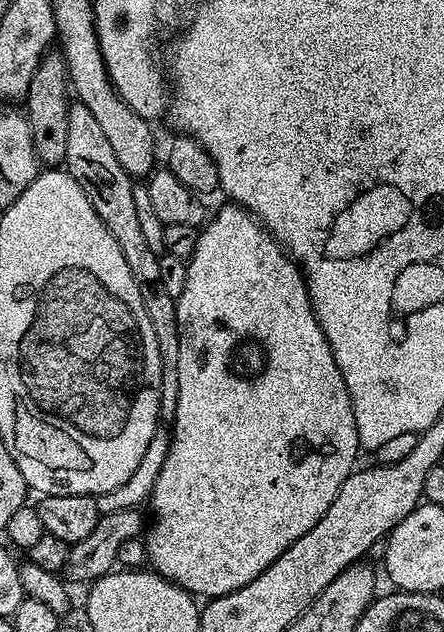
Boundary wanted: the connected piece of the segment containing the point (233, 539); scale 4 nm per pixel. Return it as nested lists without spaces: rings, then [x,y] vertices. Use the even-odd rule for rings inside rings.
[[[228,202],[225,205],[213,216],[211,213],[207,223],[199,229],[196,248],[187,259],[186,286],[182,294],[175,297],[181,342],[177,414],[170,424],[171,440],[166,460],[150,497],[153,520],[150,520],[150,531],[146,536],[146,560],[155,572],[179,588],[203,598],[225,596],[254,582],[254,578],[258,578],[258,574],[262,574],[270,562],[278,559],[291,544],[298,542],[298,538],[302,538],[302,534],[306,534],[306,530],[313,528],[318,518],[330,510],[330,502],[338,498],[342,482],[346,482],[348,475],[357,467],[356,455],[362,452],[356,433],[352,399],[346,390],[346,382],[342,382],[342,370],[338,370],[338,362],[334,362],[330,342],[326,342],[326,334],[322,334],[312,301],[308,299],[308,282],[299,263],[280,247],[280,241],[251,212],[239,204]]]

